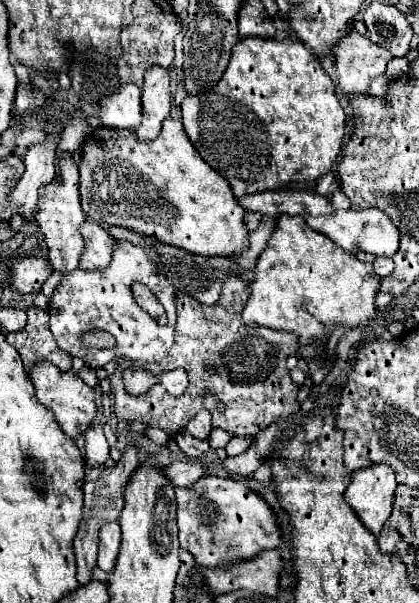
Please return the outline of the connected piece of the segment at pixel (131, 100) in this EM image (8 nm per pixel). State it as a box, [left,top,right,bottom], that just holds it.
[98,85,142,129]

